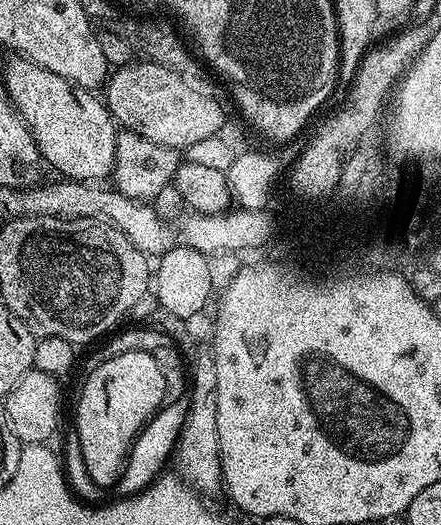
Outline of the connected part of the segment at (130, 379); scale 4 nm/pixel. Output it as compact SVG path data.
M128 352L103 361L87 375L88 380L76 403L74 434L81 446L87 473L101 486L116 479L132 431L144 423L144 415L148 415L160 400L160 369L151 352Z

